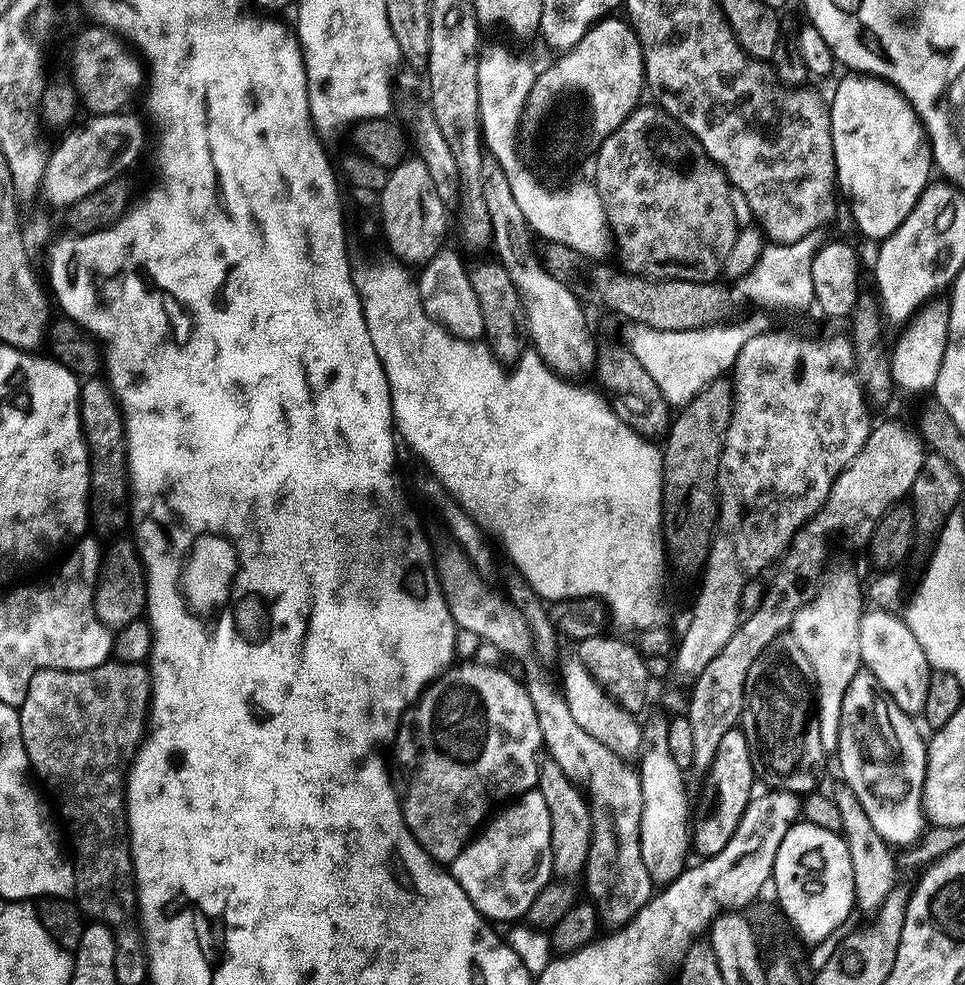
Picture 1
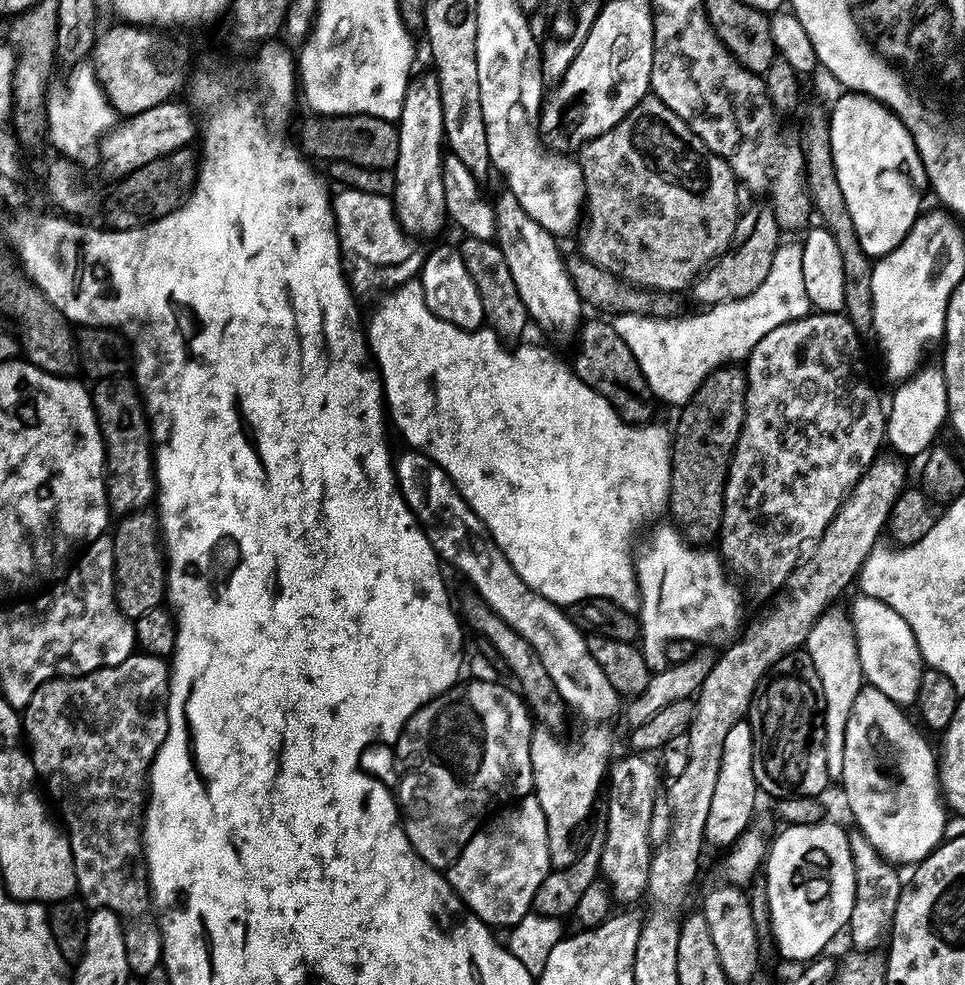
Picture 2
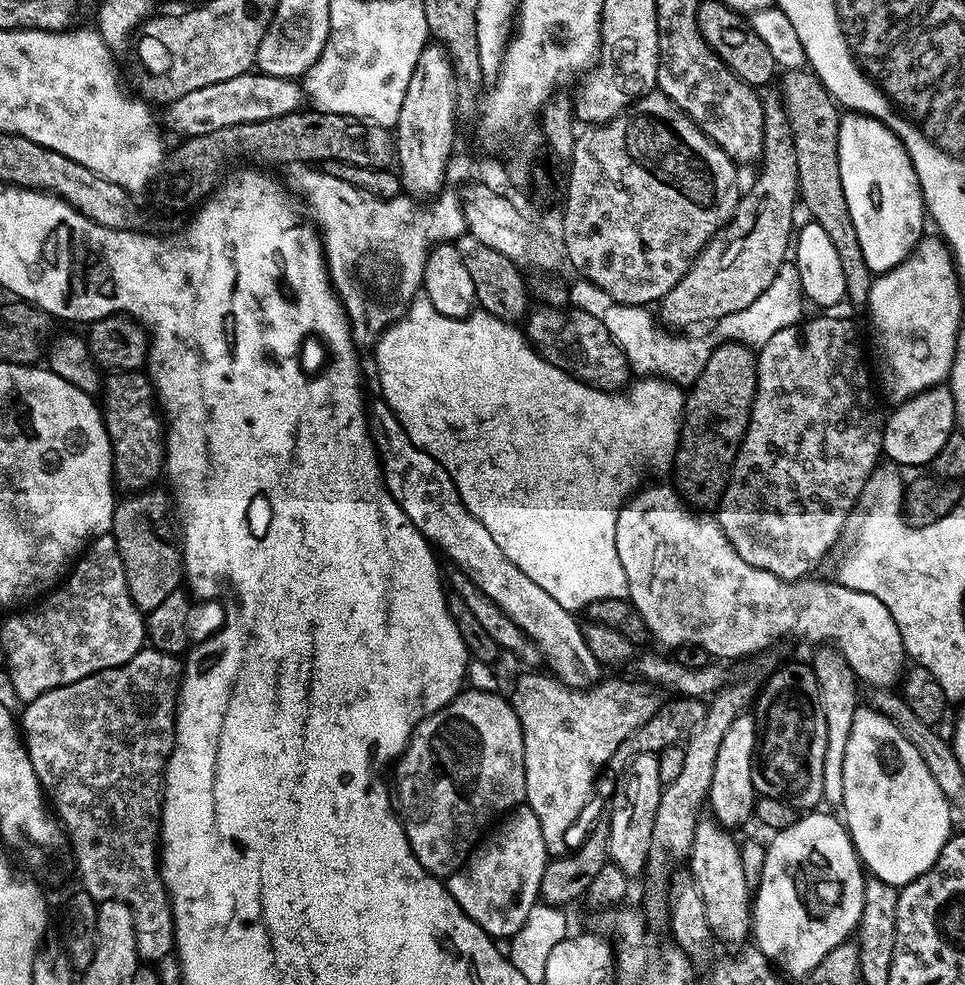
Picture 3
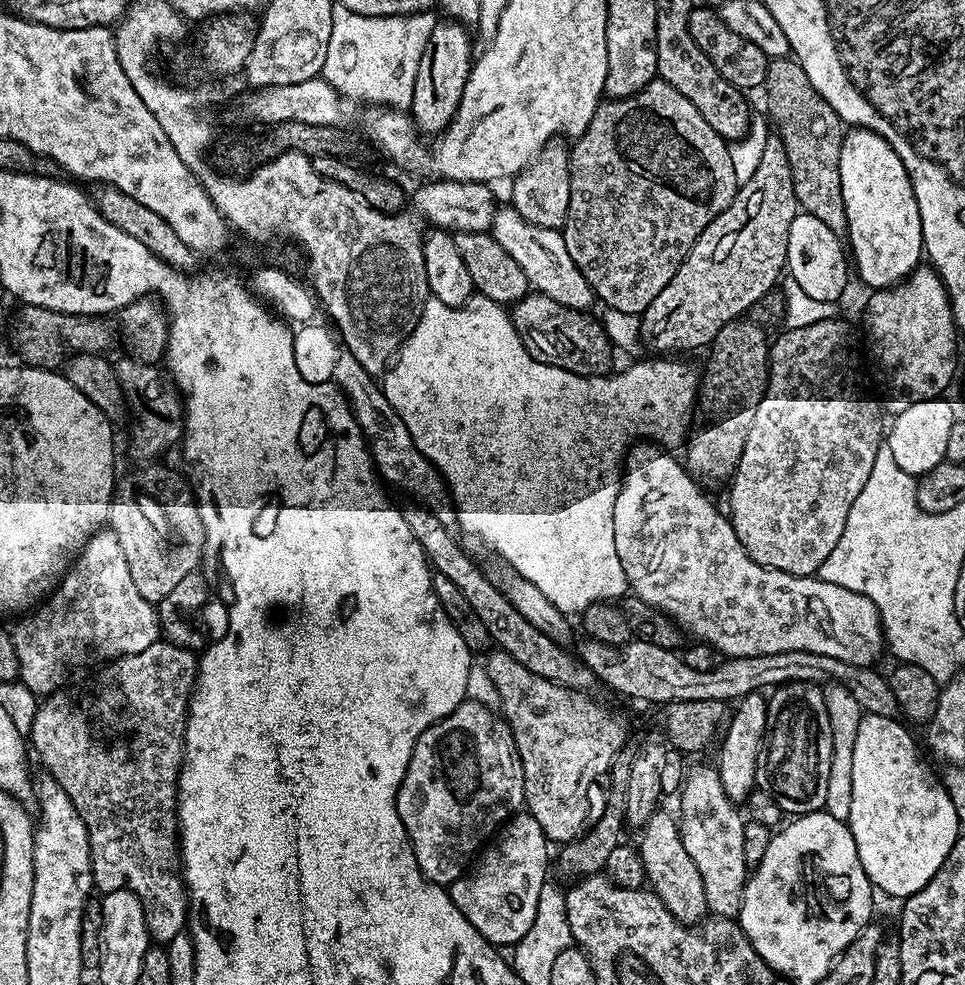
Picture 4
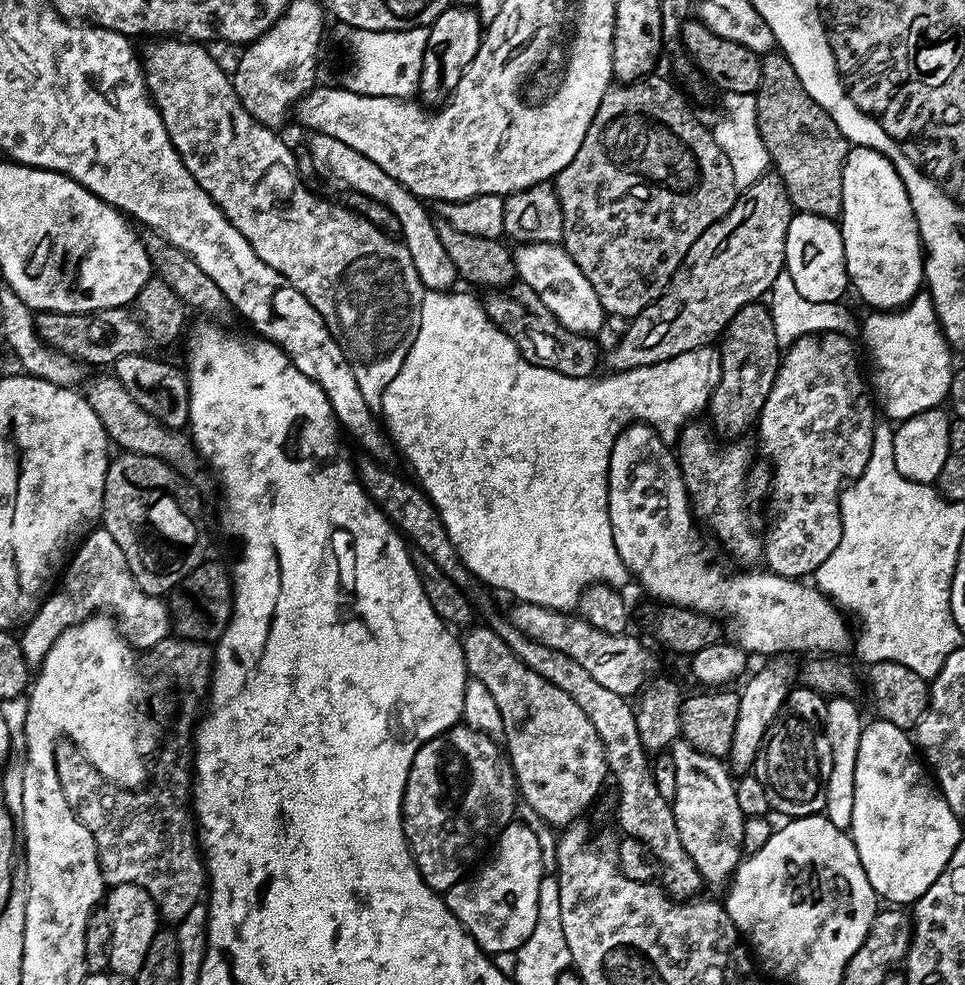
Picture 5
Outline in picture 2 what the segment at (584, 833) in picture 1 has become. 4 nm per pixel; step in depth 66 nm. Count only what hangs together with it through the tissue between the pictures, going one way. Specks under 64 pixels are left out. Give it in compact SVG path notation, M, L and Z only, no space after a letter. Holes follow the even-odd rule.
M536 726L530 738L532 792L546 814L546 842L550 846L552 868L569 868L577 863L578 847L572 839L588 820L596 795L601 795L606 773L613 759L612 744L604 726L588 726L580 736L580 745L563 744L547 726Z

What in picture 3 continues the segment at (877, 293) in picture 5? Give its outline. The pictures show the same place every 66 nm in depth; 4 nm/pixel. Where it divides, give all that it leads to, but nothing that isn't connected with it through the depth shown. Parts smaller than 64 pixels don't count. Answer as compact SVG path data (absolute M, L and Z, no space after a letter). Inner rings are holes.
M848 112L841 115L838 126L838 166L842 174L842 190L846 194L846 206L850 206L850 218L854 222L854 234L858 234L858 246L862 246L862 258L866 260L866 266L872 273L889 272L894 270L914 250L914 246L925 235L924 220L926 224L926 209L924 196L920 193L918 174L910 162L910 154L904 149L904 143L884 125L883 119L876 120L873 116L866 116L862 112Z

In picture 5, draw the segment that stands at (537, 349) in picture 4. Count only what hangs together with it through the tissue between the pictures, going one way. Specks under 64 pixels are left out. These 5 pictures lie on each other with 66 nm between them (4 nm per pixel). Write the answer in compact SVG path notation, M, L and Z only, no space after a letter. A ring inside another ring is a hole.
M515 282L504 288L493 288L487 295L482 300L486 314L513 340L527 360L567 376L578 376L582 370L595 369L592 367L598 364L602 356L592 341L595 339L583 332L566 330L566 326L562 326L562 322L546 310L546 302L542 302L530 286Z

